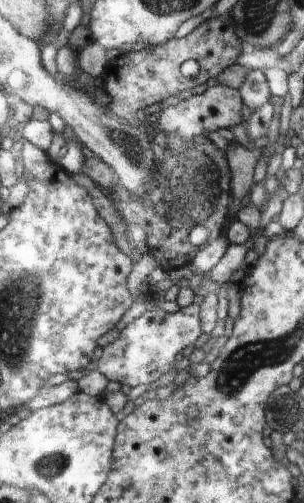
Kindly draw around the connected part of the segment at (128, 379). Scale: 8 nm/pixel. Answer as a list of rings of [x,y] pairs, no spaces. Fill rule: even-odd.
[[[193,303],[182,307],[175,314],[170,314],[160,304],[158,309],[146,311],[140,318],[128,324],[121,331],[120,338],[103,349],[98,367],[102,373],[106,373],[110,381],[119,381],[125,387],[154,385],[178,364],[183,354],[194,348],[202,333],[198,305]]]

